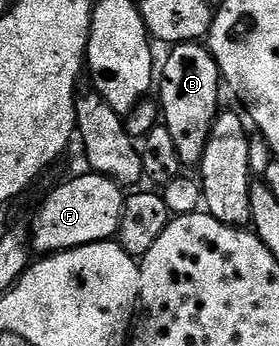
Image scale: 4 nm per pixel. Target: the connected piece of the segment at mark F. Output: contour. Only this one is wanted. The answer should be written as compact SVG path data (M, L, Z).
M85 172L56 186L43 199L34 222L29 222L28 225L28 241L35 254L63 253L65 249L117 238L122 222L123 186L111 177L105 177L103 173Z

